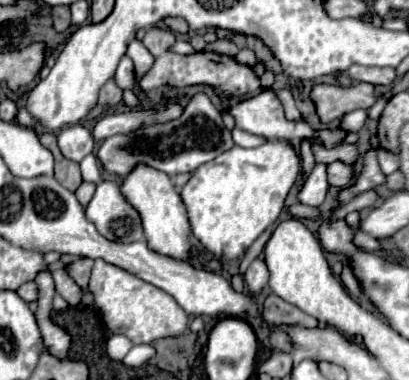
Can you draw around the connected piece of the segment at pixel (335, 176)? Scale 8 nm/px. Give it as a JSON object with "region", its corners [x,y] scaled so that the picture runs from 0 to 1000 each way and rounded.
{"region":[[[817,424],[797,434],[802,445],[802,482],[817,492],[851,492],[861,482],[861,439],[841,434],[836,424]]]}

